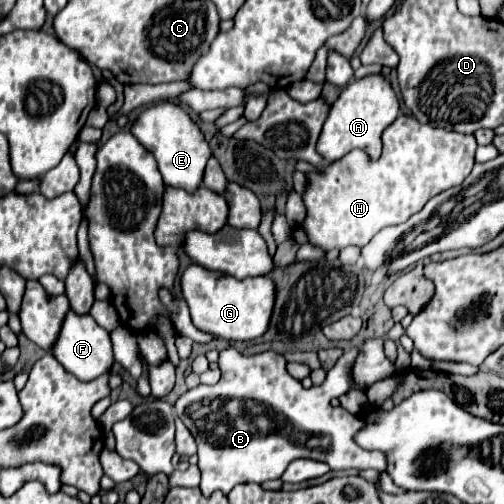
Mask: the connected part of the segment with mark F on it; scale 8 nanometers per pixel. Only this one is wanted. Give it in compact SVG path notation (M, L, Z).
M69 312L63 324L63 332L59 334L59 344L55 344L55 350L51 352L69 372L73 372L83 382L91 382L103 374L113 374L115 358L113 358L113 344L109 332L101 328L89 314L77 316L75 312Z

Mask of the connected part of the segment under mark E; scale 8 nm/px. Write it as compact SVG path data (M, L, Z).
M159 102L155 106L149 106L139 116L139 120L131 124L131 132L155 156L159 172L167 186L195 192L203 184L203 172L205 172L207 160L211 158L211 150L199 126L177 104Z

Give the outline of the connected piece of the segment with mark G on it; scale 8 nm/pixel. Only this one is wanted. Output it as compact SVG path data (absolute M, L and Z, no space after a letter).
M199 264L189 266L181 274L183 298L189 304L193 324L199 330L211 332L223 340L255 340L271 326L271 316L277 298L277 286L271 278L245 278L237 280L223 272L207 270Z

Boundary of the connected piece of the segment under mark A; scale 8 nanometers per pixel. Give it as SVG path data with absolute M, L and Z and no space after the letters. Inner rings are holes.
M383 74L353 80L331 106L329 116L323 124L323 132L317 140L317 152L323 156L327 164L341 160L355 148L365 150L367 156L375 160L381 156L381 134L397 116L399 116L399 102L389 80Z

